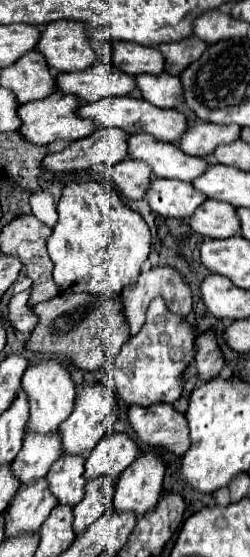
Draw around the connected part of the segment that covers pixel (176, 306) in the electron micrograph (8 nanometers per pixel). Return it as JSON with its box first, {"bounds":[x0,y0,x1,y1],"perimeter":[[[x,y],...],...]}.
{"bounds":[121,267,191,337],"perimeter":[[[153,267],[149,271],[141,271],[139,279],[135,285],[123,289],[121,293],[121,303],[123,303],[123,315],[125,315],[125,323],[129,325],[129,333],[131,337],[139,333],[139,329],[145,325],[145,315],[147,315],[147,309],[149,309],[149,303],[155,299],[155,297],[161,297],[167,305],[167,309],[179,317],[187,317],[189,311],[191,311],[191,291],[189,287],[183,283],[183,277],[173,269],[173,267]]]}

